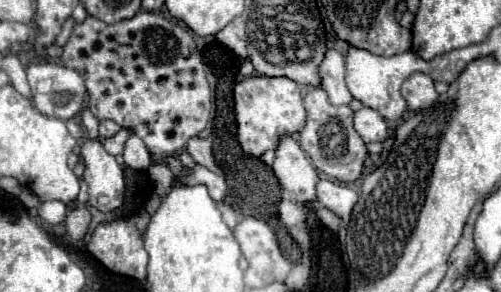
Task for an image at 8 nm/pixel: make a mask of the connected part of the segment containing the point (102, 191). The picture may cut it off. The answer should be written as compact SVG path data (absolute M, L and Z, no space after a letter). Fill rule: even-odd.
M84 138L80 146L80 158L84 162L82 180L88 186L90 204L100 212L112 212L124 202L124 174L112 154L102 146L100 138Z

